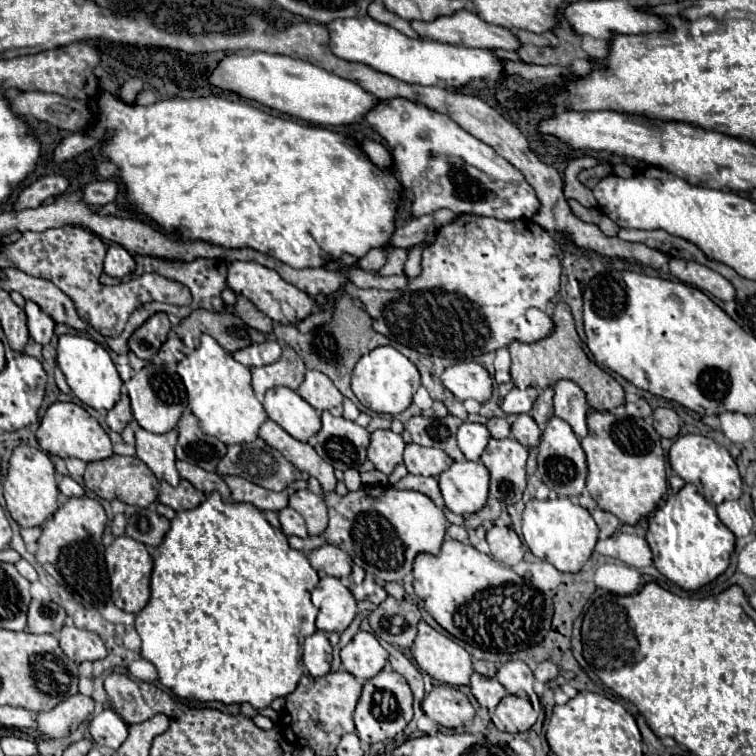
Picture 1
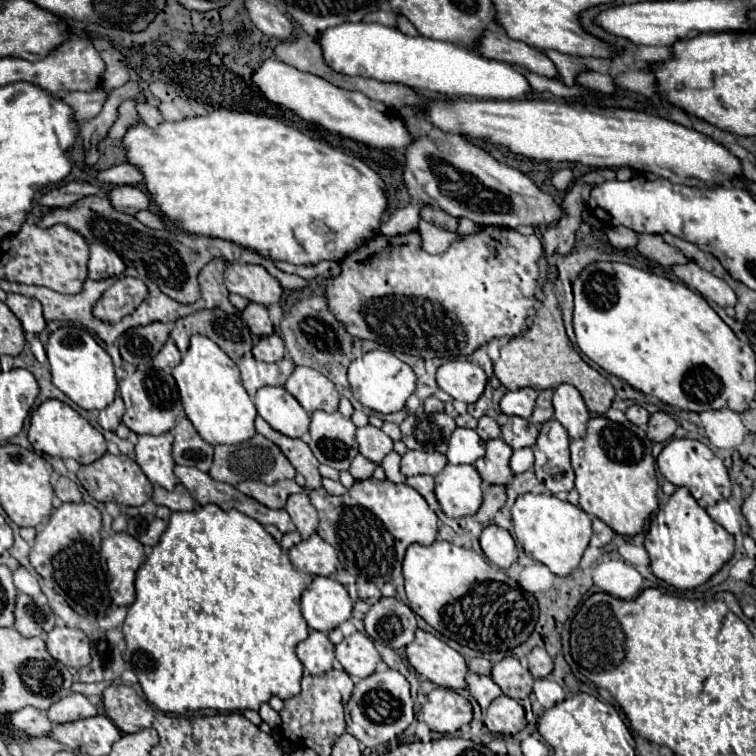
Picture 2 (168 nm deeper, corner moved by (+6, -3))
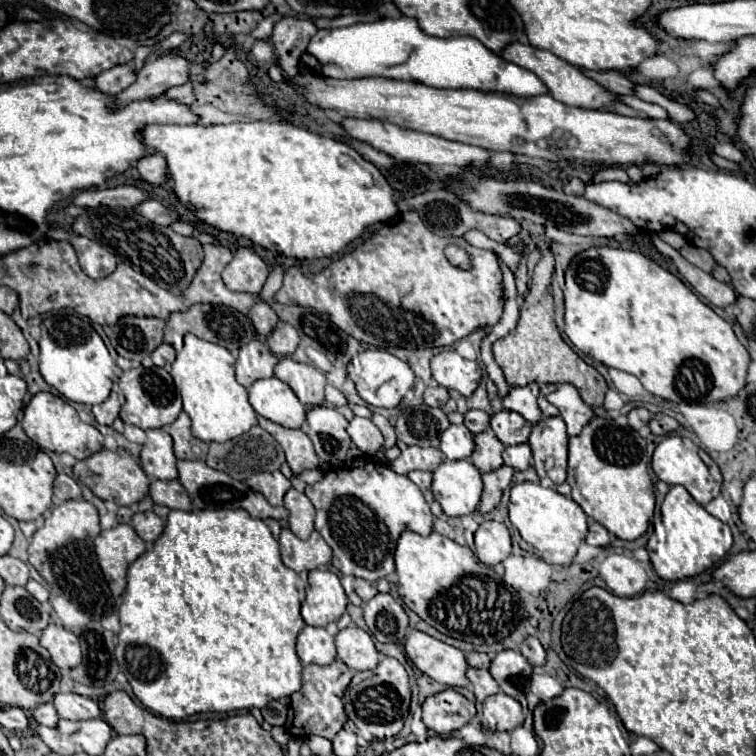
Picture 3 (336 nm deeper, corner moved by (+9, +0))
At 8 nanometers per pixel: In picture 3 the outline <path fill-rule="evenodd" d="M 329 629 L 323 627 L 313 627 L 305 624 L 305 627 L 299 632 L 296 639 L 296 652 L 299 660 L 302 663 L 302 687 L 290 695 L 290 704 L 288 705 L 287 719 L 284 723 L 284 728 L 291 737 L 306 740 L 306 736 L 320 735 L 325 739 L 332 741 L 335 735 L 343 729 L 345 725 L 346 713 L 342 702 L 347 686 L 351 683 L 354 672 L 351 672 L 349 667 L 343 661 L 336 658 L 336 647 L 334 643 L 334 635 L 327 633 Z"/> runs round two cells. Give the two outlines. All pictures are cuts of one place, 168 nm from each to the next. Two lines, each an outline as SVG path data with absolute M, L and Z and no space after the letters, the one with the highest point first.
M305 624L305 627L299 632L296 639L296 652L302 666L316 664L326 666L336 661L336 647L334 643L334 635L327 633L329 629L323 627L313 627Z
M338 659L326 666L316 664L302 666L302 687L290 695L287 719L284 723L284 728L289 735L304 741L306 736L320 735L332 741L347 721L342 696L353 676L354 672Z

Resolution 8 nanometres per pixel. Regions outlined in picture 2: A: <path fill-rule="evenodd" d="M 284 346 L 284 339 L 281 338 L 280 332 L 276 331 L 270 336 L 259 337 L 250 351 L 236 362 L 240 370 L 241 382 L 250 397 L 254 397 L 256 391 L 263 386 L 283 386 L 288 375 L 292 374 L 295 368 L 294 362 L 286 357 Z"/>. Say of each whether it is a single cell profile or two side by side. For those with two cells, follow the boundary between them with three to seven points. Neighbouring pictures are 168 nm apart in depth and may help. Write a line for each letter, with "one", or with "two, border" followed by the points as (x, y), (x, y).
A: two, border (248, 351), (259, 359), (268, 362), (277, 361), (285, 357)

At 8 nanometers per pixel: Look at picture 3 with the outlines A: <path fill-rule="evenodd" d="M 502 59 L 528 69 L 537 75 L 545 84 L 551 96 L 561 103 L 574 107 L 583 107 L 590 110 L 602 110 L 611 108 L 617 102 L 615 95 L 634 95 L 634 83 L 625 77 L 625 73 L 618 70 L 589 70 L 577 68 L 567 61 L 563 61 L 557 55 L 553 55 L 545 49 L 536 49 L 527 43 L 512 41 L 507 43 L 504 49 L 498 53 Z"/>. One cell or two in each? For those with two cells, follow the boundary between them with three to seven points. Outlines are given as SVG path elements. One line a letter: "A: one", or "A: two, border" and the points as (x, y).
A: two, border (580, 68), (586, 76), (595, 80), (614, 95)

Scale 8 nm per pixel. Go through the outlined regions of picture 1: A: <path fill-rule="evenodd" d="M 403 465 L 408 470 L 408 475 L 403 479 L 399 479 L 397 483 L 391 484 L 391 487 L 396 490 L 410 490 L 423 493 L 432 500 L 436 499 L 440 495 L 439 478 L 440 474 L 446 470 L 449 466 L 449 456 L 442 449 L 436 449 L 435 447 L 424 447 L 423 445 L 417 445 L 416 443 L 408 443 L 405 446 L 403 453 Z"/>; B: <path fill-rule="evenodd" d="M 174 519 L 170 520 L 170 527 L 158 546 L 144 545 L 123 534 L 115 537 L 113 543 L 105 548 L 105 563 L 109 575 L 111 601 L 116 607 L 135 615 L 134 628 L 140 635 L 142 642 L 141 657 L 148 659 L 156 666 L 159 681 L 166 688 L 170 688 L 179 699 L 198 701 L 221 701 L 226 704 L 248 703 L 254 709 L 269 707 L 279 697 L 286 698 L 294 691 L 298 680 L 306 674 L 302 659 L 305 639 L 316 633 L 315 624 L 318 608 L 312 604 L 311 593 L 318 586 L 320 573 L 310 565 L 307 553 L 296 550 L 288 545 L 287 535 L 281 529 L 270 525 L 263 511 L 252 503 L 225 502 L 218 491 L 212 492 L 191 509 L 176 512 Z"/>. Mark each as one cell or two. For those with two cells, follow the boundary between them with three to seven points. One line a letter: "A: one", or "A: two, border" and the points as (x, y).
A: two, border (408, 474), (428, 475), (436, 478)
B: two, border (148, 547), (152, 560), (149, 583), (150, 593), (147, 603), (135, 616)

